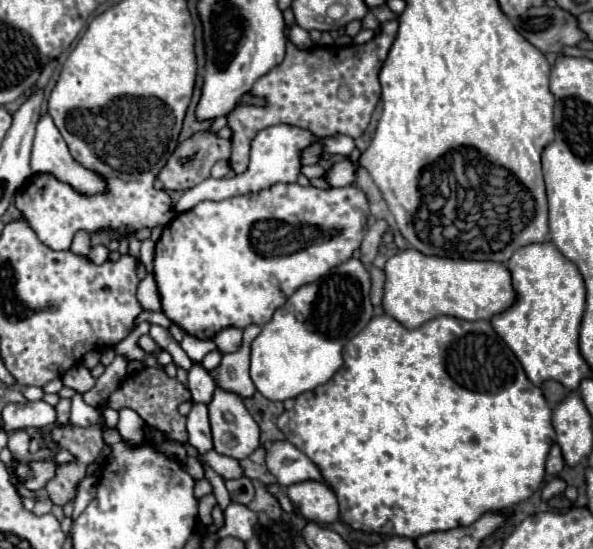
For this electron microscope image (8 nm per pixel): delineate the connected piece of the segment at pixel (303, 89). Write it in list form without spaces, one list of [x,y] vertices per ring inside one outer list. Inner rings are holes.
[[[397,20],[381,24],[381,32],[363,46],[317,46],[313,50],[299,50],[297,46],[287,42],[285,60],[253,84],[251,92],[265,98],[265,106],[237,106],[229,114],[229,126],[233,130],[233,154],[229,160],[231,168],[237,174],[247,170],[251,140],[259,130],[275,124],[293,124],[311,130],[315,136],[345,134],[351,138],[359,138],[359,134],[363,134],[369,126],[371,114],[379,102],[379,70],[395,40],[397,26]],[[343,84],[345,102],[341,96]]]

